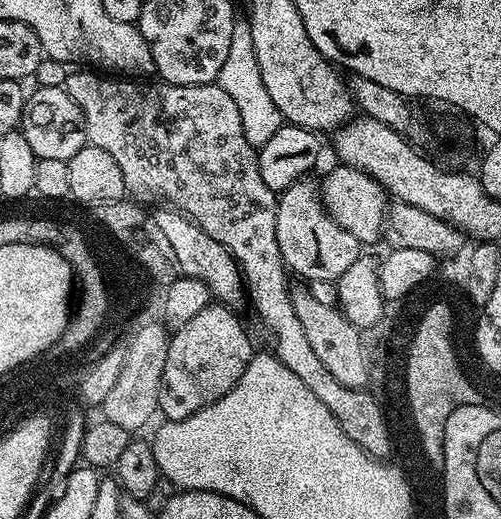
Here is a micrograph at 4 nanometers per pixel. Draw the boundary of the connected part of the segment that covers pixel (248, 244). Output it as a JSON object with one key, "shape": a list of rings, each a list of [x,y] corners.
{"shape":[[[77,69],[69,74],[65,82],[65,92],[79,105],[85,118],[85,137],[92,146],[111,153],[119,164],[125,178],[126,188],[138,187],[141,191],[150,191],[153,195],[162,195],[166,204],[172,205],[183,215],[188,215],[219,245],[223,245],[233,255],[233,260],[241,269],[244,286],[247,288],[247,299],[253,302],[253,311],[259,322],[265,326],[267,334],[273,338],[272,354],[279,362],[287,365],[327,409],[339,421],[343,433],[359,445],[368,455],[382,461],[394,454],[392,433],[385,418],[385,408],[368,390],[352,391],[347,385],[339,385],[331,373],[327,373],[323,361],[307,337],[303,337],[303,325],[295,317],[295,305],[291,305],[291,282],[283,257],[279,253],[279,241],[275,233],[277,220],[278,196],[263,185],[259,173],[257,151],[248,143],[243,133],[243,122],[235,101],[228,96],[217,83],[203,85],[175,85],[164,81],[138,81],[133,77],[110,77],[105,73],[92,75],[92,70]]]}

